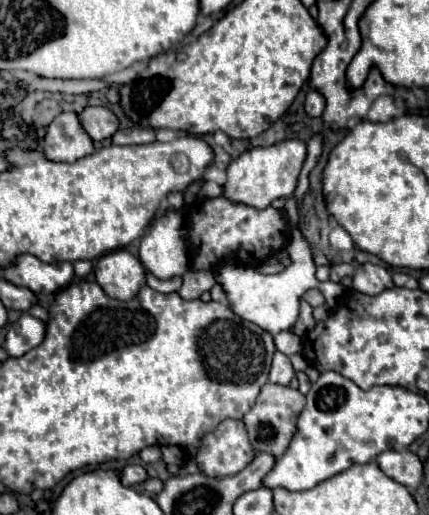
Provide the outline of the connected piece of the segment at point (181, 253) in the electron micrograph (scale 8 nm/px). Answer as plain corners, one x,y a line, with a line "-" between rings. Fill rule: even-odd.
167,212
165,216
153,220
153,226
141,238
139,258
141,258
143,266
151,274
155,274
157,278
163,278
163,280
165,278
173,278
173,276
183,276
189,270
187,230
183,228
183,216
181,216
181,212

